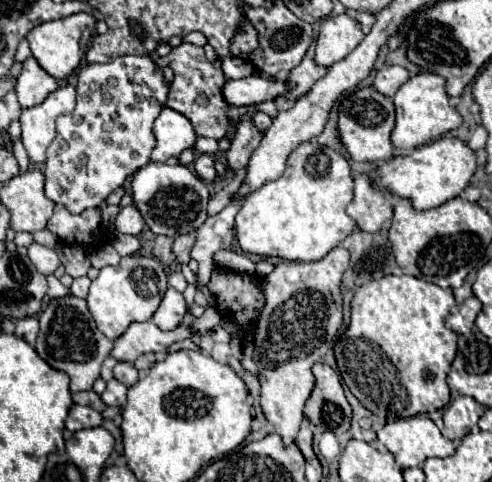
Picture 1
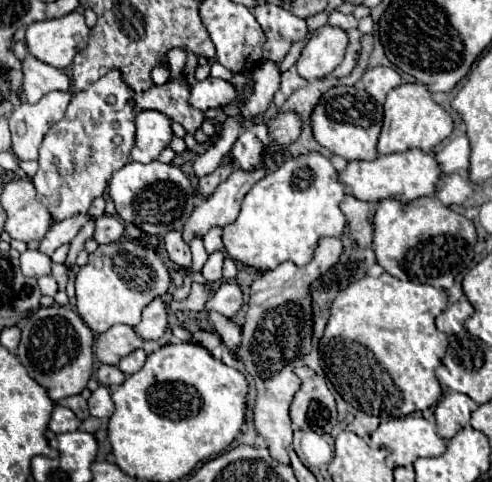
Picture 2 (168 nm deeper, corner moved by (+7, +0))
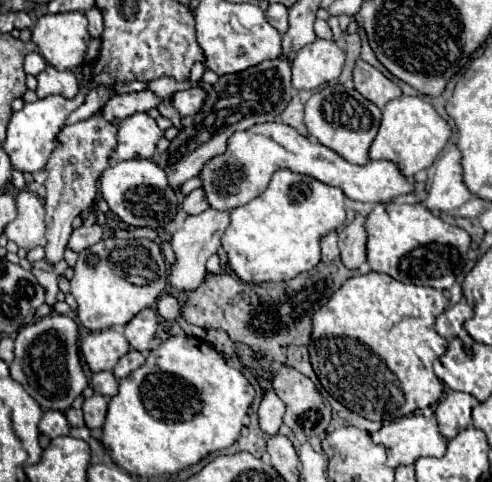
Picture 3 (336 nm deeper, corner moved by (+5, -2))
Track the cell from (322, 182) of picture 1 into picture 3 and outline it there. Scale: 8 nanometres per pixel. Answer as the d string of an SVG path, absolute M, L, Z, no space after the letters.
M279 170L271 178L269 186L251 202L237 206L231 212L231 224L227 226L221 242L229 256L229 266L243 282L279 282L291 280L301 272L309 272L319 262L319 242L325 234L345 224L345 194L341 188L327 186L311 176L297 174L291 170Z

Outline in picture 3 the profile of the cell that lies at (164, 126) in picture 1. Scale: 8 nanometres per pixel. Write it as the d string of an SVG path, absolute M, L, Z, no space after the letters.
M149 114L129 116L119 122L119 148L113 152L113 160L153 158L161 138L163 130Z

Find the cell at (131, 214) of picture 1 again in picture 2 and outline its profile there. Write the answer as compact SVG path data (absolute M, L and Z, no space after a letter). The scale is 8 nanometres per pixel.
M103 214L101 218L95 220L95 232L93 232L93 240L97 240L99 244L111 244L117 242L123 236L123 222L115 216Z

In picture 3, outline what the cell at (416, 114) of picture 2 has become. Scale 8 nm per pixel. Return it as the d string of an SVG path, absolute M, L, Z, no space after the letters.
M401 96L391 100L383 108L383 120L377 138L371 144L369 158L391 160L399 166L399 170L407 178L411 178L419 170L429 168L435 162L437 154L443 150L449 138L451 138L451 126L435 112L435 108L427 100L423 100L421 96Z

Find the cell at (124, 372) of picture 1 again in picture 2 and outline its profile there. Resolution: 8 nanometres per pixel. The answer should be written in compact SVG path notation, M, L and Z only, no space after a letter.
M99 366L97 370L97 380L101 386L115 388L125 380L125 374L117 366Z

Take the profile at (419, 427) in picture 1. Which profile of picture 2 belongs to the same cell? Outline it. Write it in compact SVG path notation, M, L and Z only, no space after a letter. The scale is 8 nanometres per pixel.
M420 411L382 421L371 434L371 444L385 446L393 466L409 466L421 456L441 456L445 452L445 440Z

